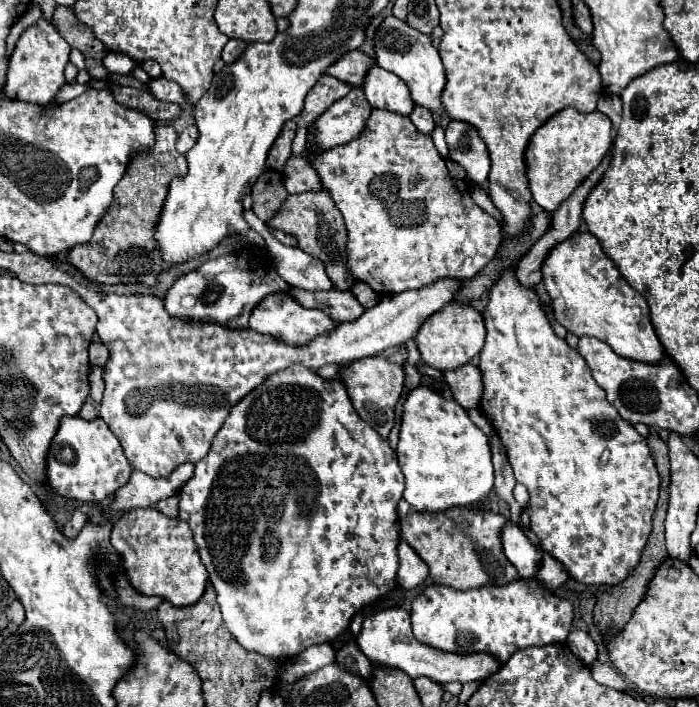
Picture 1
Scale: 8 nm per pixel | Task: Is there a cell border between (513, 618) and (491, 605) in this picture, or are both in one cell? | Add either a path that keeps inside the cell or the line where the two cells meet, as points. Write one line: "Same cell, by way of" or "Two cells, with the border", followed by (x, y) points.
Same cell, by way of (502, 611)

